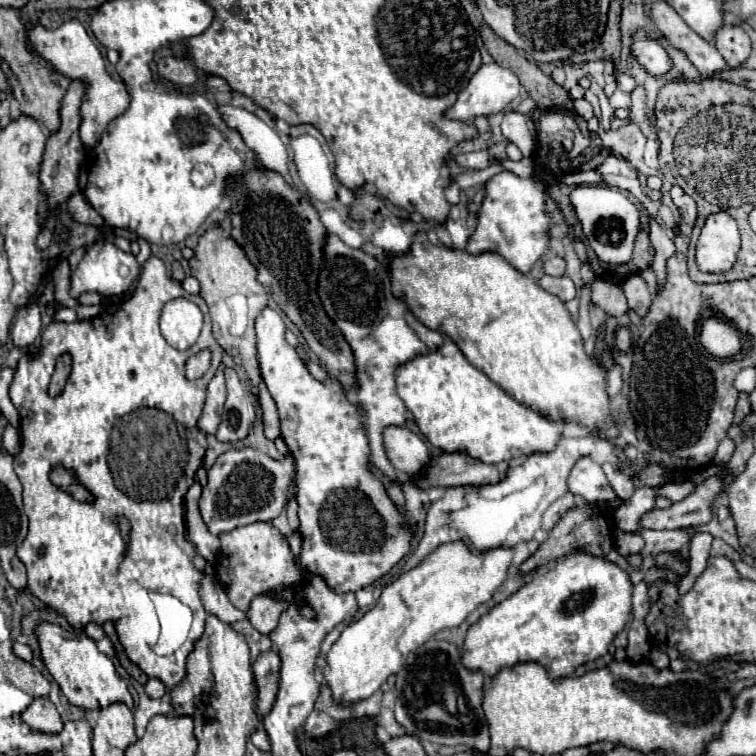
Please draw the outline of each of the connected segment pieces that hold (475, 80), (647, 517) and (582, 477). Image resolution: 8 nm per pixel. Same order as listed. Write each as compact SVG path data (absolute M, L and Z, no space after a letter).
M497 63L481 65L479 71L469 79L469 83L459 91L455 105L445 111L445 117L455 119L455 121L471 121L475 117L487 117L491 113L501 113L519 95L519 91L521 91L521 83L513 71Z
M727 475L711 477L699 485L683 501L673 503L669 509L651 509L641 517L641 527L647 529L685 529L711 521L711 505L717 499Z
M581 457L575 463L569 473L567 485L573 495L581 495L589 503L607 503L611 509L623 505L623 501L611 489L601 465L593 463L589 457Z

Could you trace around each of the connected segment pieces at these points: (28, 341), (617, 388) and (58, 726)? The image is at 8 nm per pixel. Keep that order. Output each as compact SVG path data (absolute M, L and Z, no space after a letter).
M31 303L27 307L17 309L11 329L13 345L19 349L27 349L37 341L39 335L41 335L41 307L37 303Z
M615 364L607 371L606 392L611 400L622 390L622 386L622 368Z
M35 697L33 703L21 713L23 721L43 733L59 733L63 729L63 721L55 709L55 705L47 697Z

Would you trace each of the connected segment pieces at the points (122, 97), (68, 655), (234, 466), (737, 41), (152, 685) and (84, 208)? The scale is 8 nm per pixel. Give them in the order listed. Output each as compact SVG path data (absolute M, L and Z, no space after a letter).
M77 19L63 23L61 27L53 29L53 31L37 25L29 31L29 39L31 39L33 47L39 51L39 55L43 55L57 71L63 71L63 75L71 75L71 79L83 79L87 83L87 95L85 95L83 107L81 107L83 123L81 123L79 133L81 133L83 145L87 145L87 147L97 145L107 123L111 119L115 119L117 115L121 115L129 107L129 93L127 93L125 83L109 77L109 73L105 71L105 59L103 59L99 47L93 43L93 39L87 35L87 31L83 29L83 25Z
M39 623L37 637L43 661L71 705L91 711L105 709L113 703L125 703L129 709L133 709L133 697L125 681L117 675L113 661L97 649L97 643L91 637L77 635L75 631L65 631L63 627L53 623Z
M231 449L207 471L207 485L199 497L201 517L213 535L255 521L271 521L285 509L287 491L293 479L295 459L289 453L277 461L259 449Z
M723 25L717 31L715 47L723 55L729 69L741 67L751 53L751 41L747 33L741 27L733 27L733 25Z
M149 679L149 681L145 683L145 693L147 693L149 697L159 699L159 697L163 697L163 693L165 693L165 685L163 685L159 679Z
M75 193L69 201L69 211L71 215L85 225L93 225L93 227L101 227L105 225L105 221L95 213L95 209L87 203L87 199L83 197L83 193Z

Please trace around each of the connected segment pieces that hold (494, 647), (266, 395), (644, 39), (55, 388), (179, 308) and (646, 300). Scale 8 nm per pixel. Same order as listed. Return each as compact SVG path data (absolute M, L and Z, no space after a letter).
M581 549L569 553L551 571L535 573L527 585L469 627L463 665L493 677L503 667L537 661L553 679L569 677L579 665L609 651L611 641L631 617L631 593L631 579L619 565Z
M263 379L259 383L259 403L263 409L263 425L265 425L265 435L269 439L277 439L279 437L279 415L277 415L277 407L275 401L271 397L271 393L267 391Z
M635 31L631 37L631 57L651 75L663 77L671 71L673 61L661 43L651 43L651 37L645 31Z
M63 355L59 361L57 361L57 367L55 367L55 373L51 377L51 385L49 385L49 393L51 395L59 395L65 387L65 381L69 377L69 371L71 371L71 359L69 355Z
M173 299L161 311L161 333L167 343L179 351L189 349L203 327L203 315L189 299Z
M639 273L631 275L623 283L623 291L625 291L625 297L629 301L629 309L633 309L639 317L645 317L653 299L651 299L651 295L647 291L647 283L643 281L643 277Z

